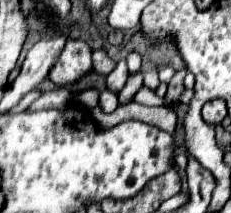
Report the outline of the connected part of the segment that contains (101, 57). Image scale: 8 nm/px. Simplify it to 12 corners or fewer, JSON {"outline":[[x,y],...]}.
{"outline":[[103,47],[95,51],[95,73],[109,75],[117,63]]}

